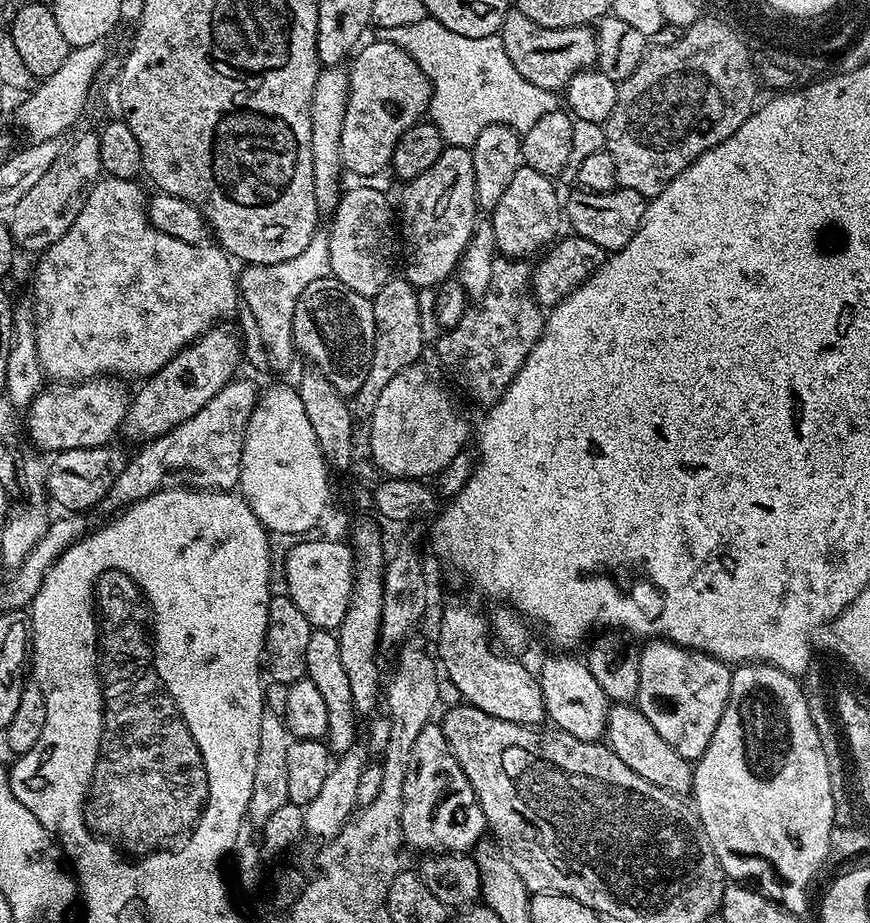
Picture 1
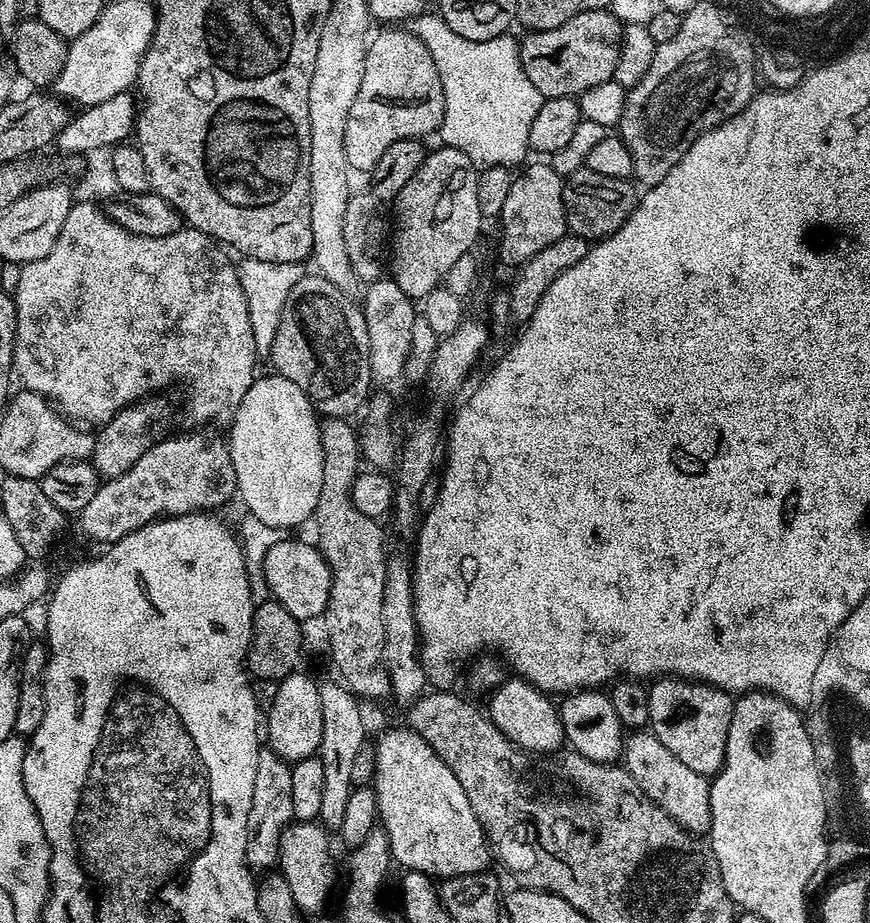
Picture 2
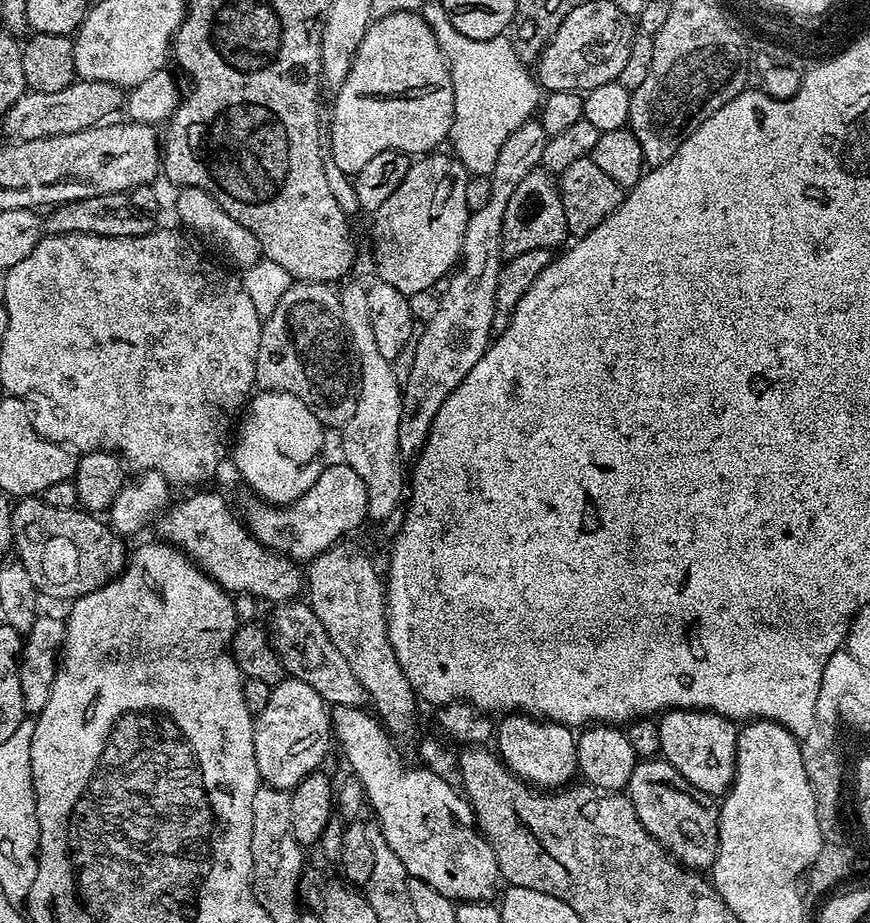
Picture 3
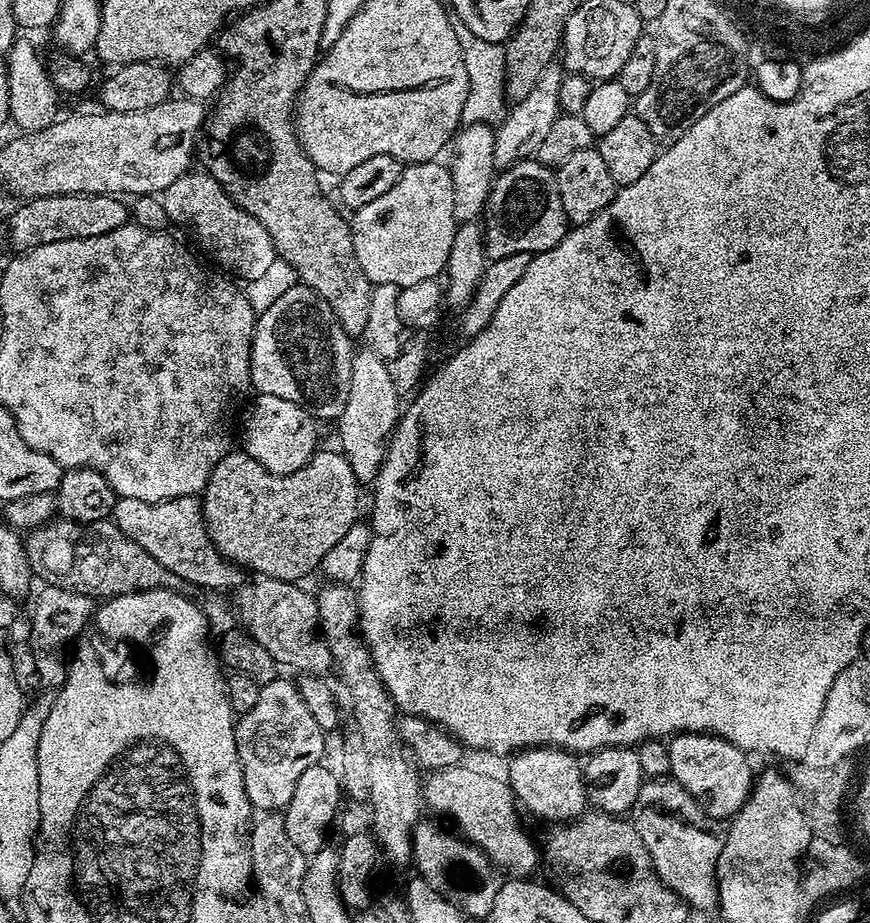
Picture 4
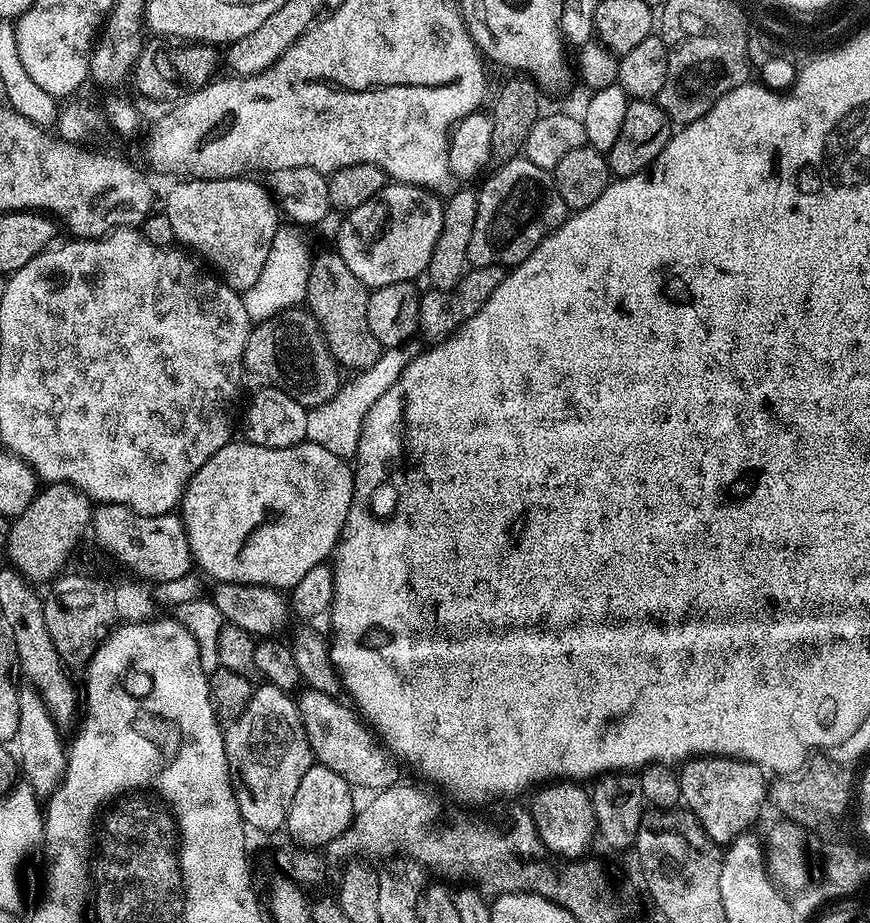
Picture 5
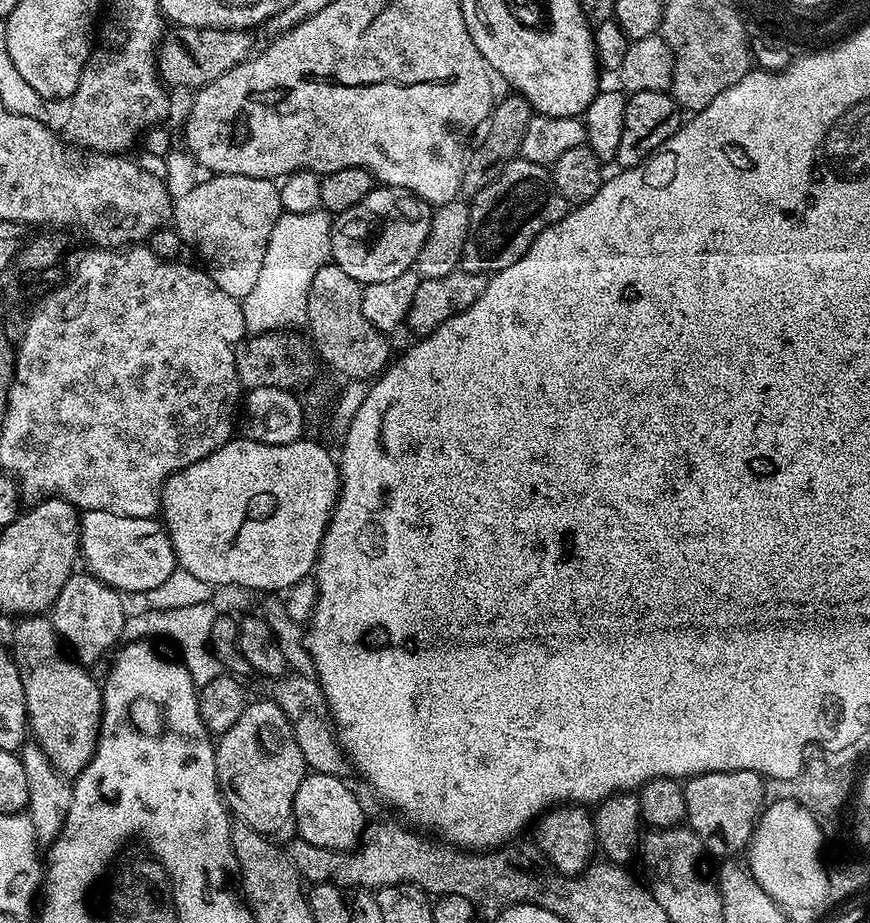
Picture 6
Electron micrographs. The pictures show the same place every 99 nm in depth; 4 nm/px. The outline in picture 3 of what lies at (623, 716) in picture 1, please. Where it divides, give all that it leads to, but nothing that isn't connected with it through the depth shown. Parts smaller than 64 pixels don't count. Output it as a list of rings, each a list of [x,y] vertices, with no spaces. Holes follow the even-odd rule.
[[[663,758],[641,759],[630,774],[626,795],[638,814],[638,822],[646,826],[648,833],[676,859],[677,864],[689,870],[711,869],[720,845],[720,810],[713,797],[690,786],[690,782],[686,782],[686,778],[682,778],[682,774],[678,774],[678,770],[674,770],[674,766]]]

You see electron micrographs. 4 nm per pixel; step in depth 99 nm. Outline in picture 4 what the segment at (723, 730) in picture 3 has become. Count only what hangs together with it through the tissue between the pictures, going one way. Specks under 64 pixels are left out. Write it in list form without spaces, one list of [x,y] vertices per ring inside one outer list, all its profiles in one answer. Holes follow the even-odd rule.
[[[681,732],[667,741],[670,754],[670,776],[677,784],[680,784],[698,802],[698,806],[712,817],[713,821],[731,821],[742,810],[742,806],[748,803],[748,797],[752,794],[754,783],[754,771],[749,753],[743,752],[738,746],[726,742],[721,736],[710,736],[707,732]]]

